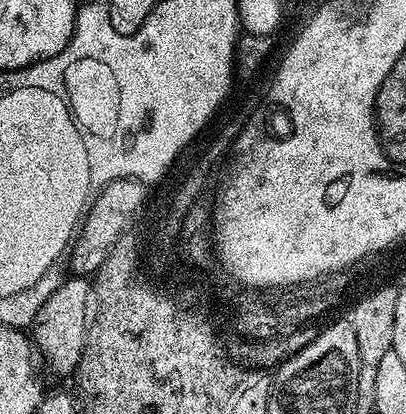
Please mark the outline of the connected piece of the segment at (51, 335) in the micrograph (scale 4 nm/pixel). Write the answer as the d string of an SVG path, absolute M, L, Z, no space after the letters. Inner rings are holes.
M72 275L64 279L59 288L49 295L48 300L40 308L33 323L33 343L38 355L44 361L53 358L49 365L50 371L55 371L59 376L70 377L79 367L79 359L83 353L83 347L87 341L87 329L89 327L89 308L87 312L87 300L92 299L93 284L86 276Z

